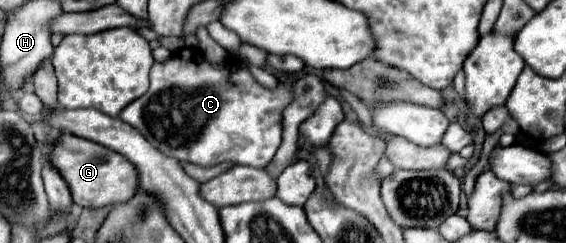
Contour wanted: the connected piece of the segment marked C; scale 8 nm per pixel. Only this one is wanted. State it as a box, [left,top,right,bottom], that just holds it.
[120,47,292,167]

